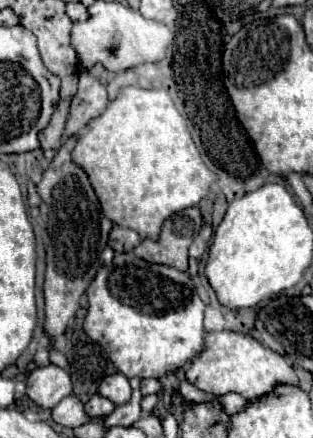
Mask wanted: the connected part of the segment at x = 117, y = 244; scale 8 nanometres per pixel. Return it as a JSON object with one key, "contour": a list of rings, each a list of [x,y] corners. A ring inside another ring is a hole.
{"contour":[[[113,226],[111,234],[109,234],[109,246],[115,252],[129,252],[133,250],[137,244],[141,242],[139,234],[129,230],[129,228],[121,228],[121,226]]]}

